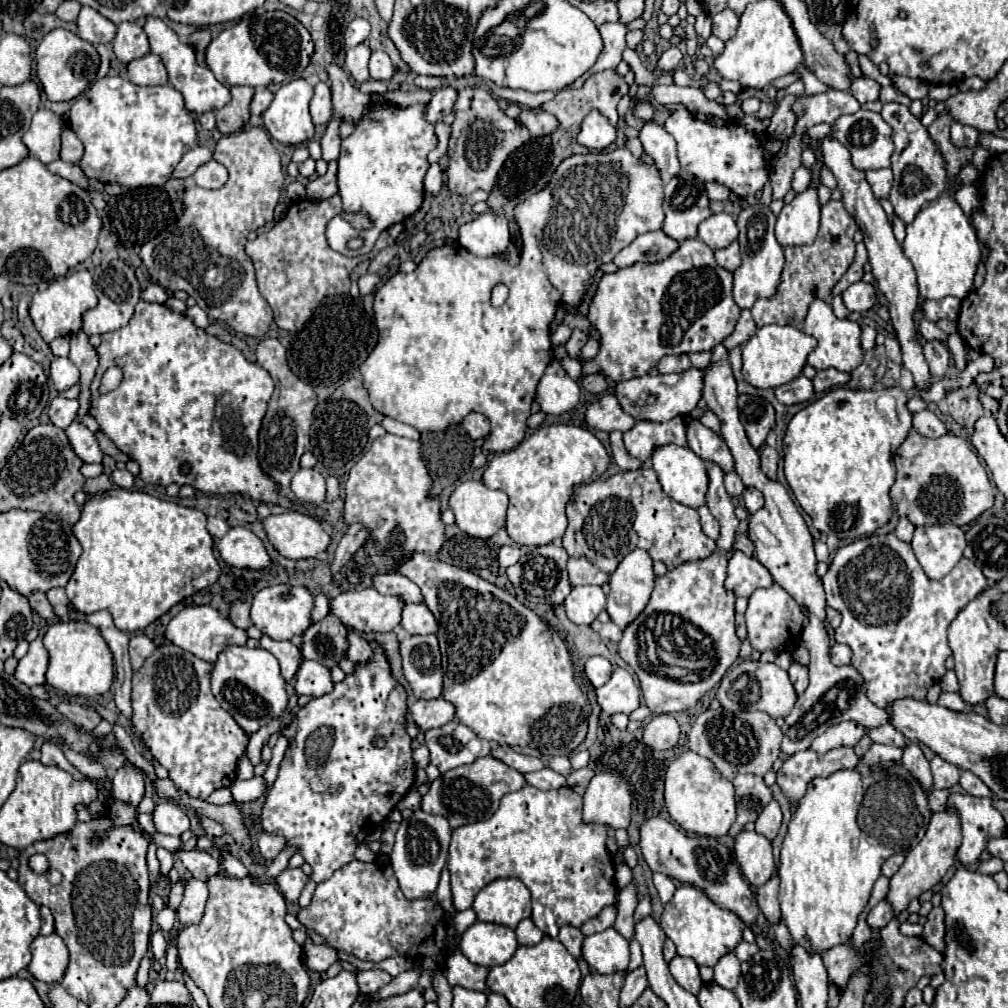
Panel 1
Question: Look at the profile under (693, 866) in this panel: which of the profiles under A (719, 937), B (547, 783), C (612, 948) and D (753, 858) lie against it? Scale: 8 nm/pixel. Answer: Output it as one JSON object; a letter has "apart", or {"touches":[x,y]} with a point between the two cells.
{"A":{"touches":[714,901]},"B":"apart","C":"apart","D":{"touches":[739,868]}}

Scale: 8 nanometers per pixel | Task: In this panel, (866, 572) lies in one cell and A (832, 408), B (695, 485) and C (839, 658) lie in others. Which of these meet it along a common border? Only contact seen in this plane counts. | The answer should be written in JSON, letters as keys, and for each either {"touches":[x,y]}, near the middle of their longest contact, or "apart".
{"A":{"touches":[858,538]},"B":"apart","C":{"touches":[849,649]}}

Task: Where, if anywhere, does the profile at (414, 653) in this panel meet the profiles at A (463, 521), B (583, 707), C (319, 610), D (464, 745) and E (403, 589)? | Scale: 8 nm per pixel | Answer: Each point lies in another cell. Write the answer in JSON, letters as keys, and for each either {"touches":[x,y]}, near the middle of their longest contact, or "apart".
{"A":"apart","B":{"touches":[442,684]},"C":"apart","D":"apart","E":"apart"}

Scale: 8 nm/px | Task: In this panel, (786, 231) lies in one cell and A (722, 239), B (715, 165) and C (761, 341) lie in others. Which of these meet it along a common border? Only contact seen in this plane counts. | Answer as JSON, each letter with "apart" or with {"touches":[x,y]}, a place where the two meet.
{"A":"apart","B":"apart","C":"apart"}

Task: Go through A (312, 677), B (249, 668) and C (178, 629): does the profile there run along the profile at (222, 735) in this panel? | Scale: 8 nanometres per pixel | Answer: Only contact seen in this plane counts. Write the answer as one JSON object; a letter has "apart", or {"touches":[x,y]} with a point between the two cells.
{"A":"apart","B":{"touches":[221,705]},"C":{"touches":[191,652]}}

